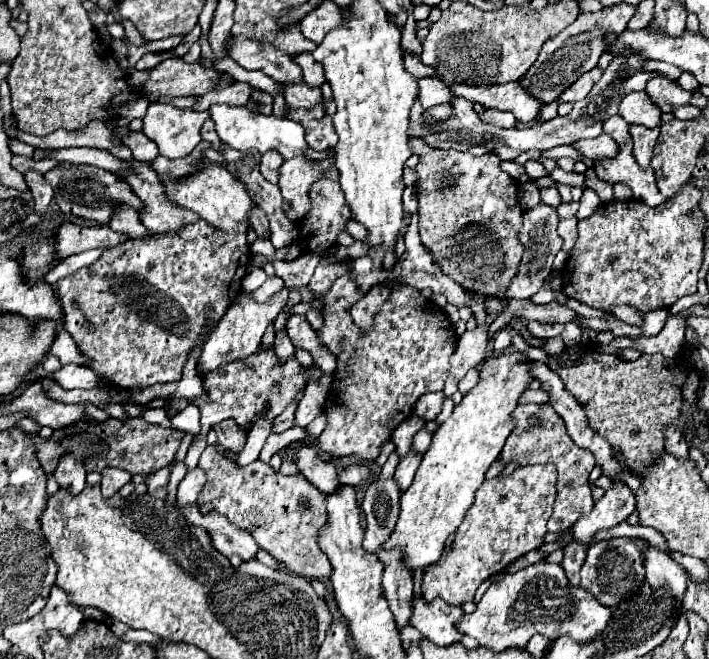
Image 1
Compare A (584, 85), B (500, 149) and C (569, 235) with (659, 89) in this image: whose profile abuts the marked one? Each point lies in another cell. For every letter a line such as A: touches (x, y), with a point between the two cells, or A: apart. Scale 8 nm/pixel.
A: apart
B: touches (647, 81)
C: apart

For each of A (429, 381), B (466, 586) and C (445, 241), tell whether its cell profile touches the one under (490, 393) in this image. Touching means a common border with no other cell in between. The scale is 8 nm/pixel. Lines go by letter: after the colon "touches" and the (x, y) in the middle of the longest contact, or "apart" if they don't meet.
A: apart
B: touches (470, 506)
C: apart

